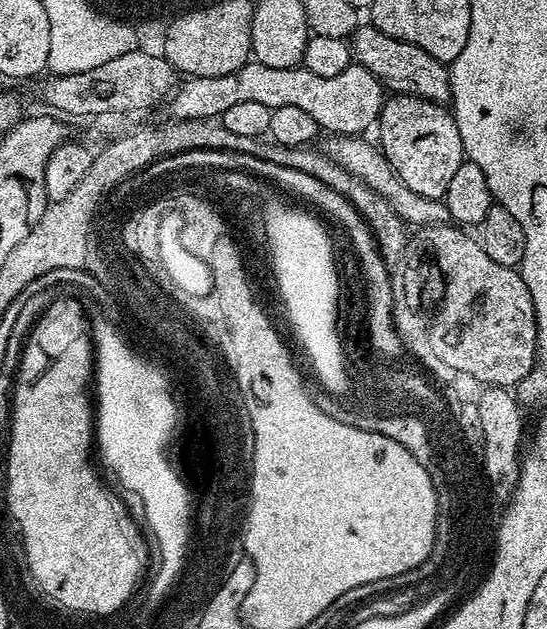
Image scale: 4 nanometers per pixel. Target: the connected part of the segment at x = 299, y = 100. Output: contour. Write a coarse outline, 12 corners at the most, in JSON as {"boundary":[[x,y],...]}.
{"boundary":[[248,61],[187,77],[175,119],[221,117],[237,101],[293,105],[332,136],[362,136],[385,88],[357,62],[337,77]]}

